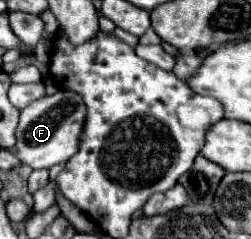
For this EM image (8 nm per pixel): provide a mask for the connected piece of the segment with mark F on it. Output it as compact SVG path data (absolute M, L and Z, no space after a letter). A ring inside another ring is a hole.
M56 91L50 97L42 97L20 111L20 123L16 129L16 149L22 165L32 169L50 169L52 165L66 163L76 151L82 137L82 125L86 119L86 103L78 93Z

